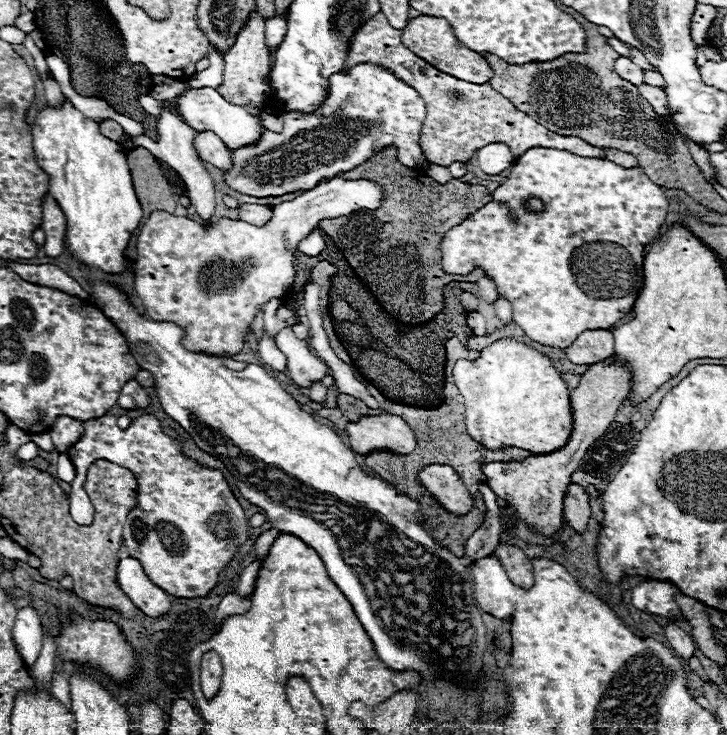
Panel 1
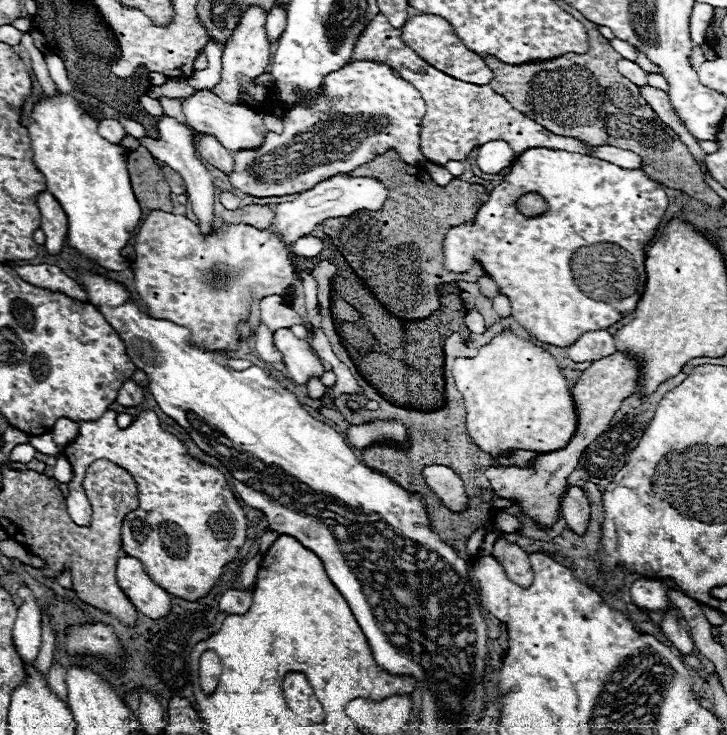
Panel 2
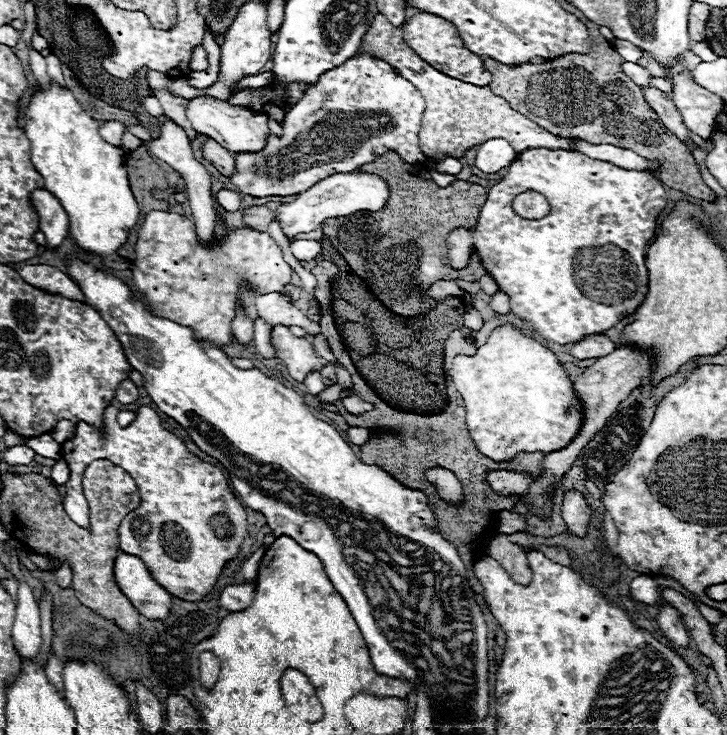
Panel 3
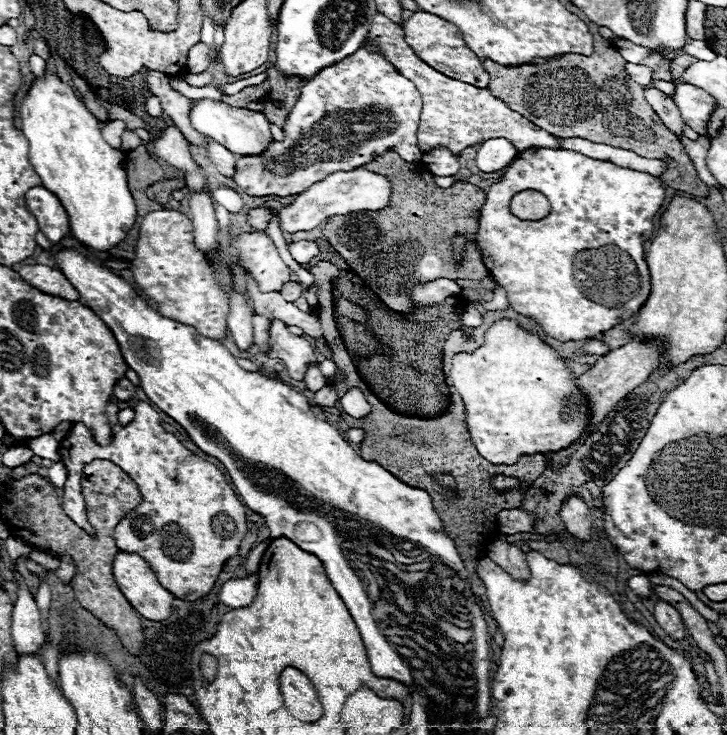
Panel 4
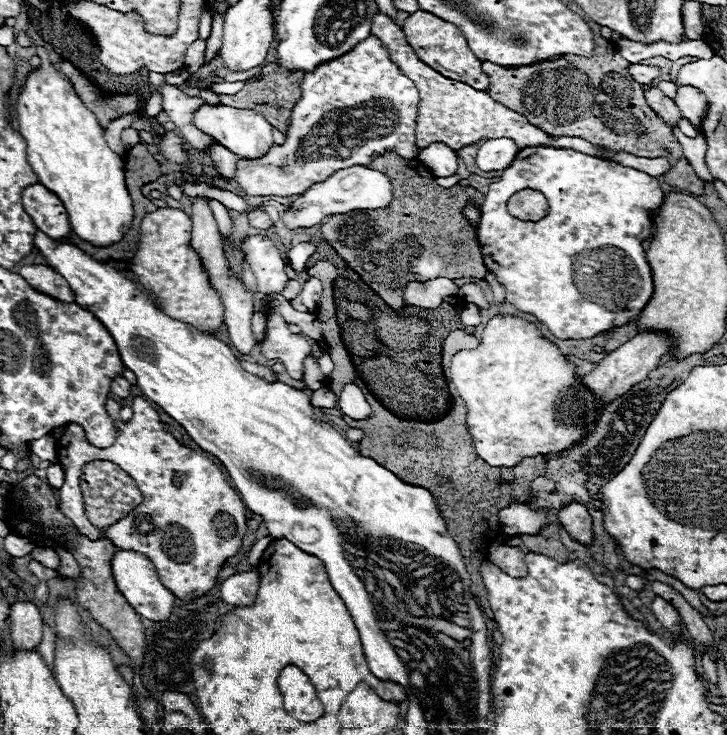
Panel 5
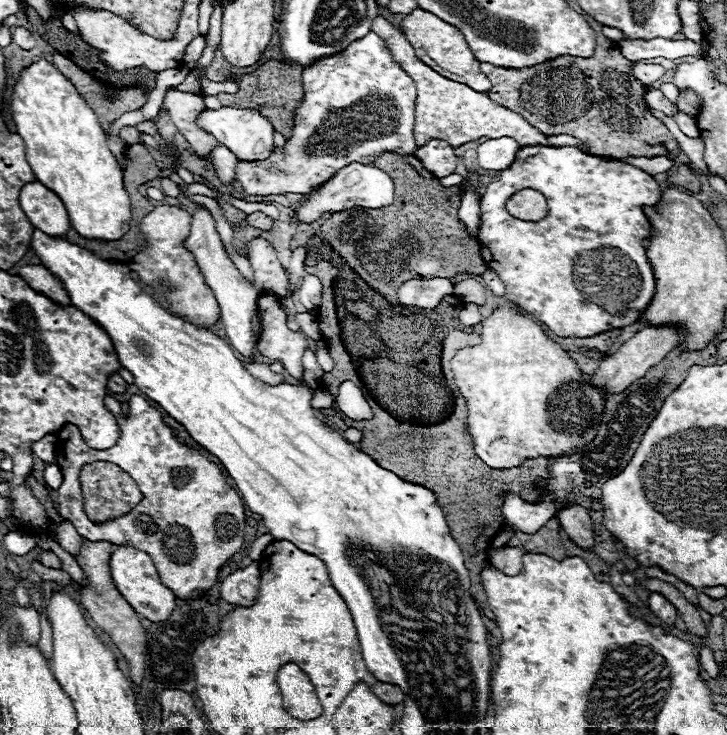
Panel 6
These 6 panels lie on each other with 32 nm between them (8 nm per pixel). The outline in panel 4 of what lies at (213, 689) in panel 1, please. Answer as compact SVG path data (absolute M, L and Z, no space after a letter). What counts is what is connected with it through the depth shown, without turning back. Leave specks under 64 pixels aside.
M204 654L202 660L200 660L200 670L202 670L202 676L204 676L208 682L212 682L212 680L216 678L216 670L218 670L216 658L210 656L210 654Z

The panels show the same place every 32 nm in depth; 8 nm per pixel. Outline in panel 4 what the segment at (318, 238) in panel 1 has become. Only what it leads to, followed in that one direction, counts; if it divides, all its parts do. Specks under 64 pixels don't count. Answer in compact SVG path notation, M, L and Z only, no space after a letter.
M300 240L300 242L292 242L290 244L290 254L298 264L306 264L310 262L316 254L320 252L316 242L308 242L308 240Z

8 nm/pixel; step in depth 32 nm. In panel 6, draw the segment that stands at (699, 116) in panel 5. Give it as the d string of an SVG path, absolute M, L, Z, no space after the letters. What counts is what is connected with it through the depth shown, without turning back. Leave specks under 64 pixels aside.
M680 90L680 96L678 96L676 106L678 106L684 114L688 114L694 122L698 120L698 112L700 112L700 96L698 96L698 94L694 94L694 92L690 92L690 90Z

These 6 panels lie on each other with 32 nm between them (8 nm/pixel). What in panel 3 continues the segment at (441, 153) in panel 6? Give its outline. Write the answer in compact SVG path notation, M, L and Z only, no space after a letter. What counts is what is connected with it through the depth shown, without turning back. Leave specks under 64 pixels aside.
M426 158L426 162L432 164L434 168L438 168L440 172L448 172L448 174L452 174L452 176L460 174L462 168L464 168L464 164L462 164L460 160L452 160L452 158L446 158L444 162L436 162L436 160L432 160L432 158Z

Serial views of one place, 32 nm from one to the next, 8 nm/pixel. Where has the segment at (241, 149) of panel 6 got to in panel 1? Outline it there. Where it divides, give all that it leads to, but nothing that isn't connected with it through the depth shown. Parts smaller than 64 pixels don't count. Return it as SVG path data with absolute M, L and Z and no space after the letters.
M188 88L178 96L178 108L182 118L198 132L204 130L212 130L216 132L224 144L228 144L228 148L240 148L244 144L254 144L260 134L262 134L262 120L260 116L248 116L248 112L238 106L238 104L230 104L228 100L224 100L214 88Z

